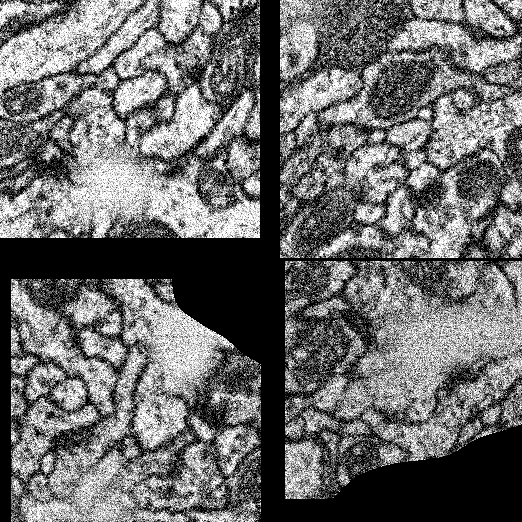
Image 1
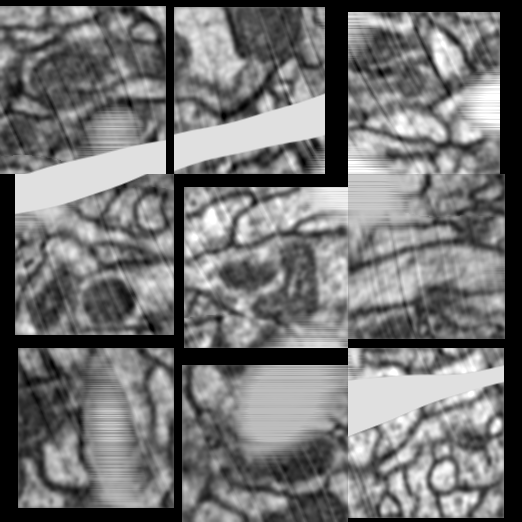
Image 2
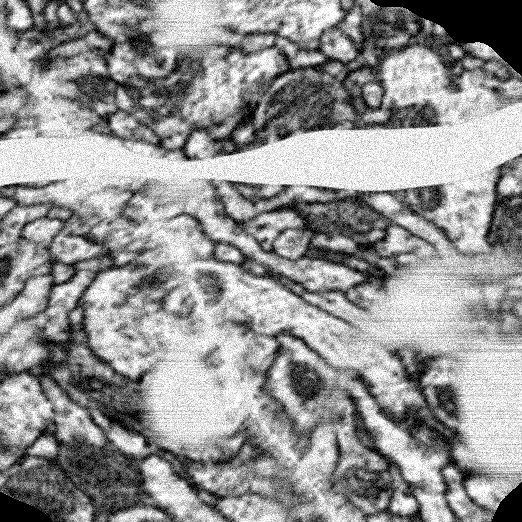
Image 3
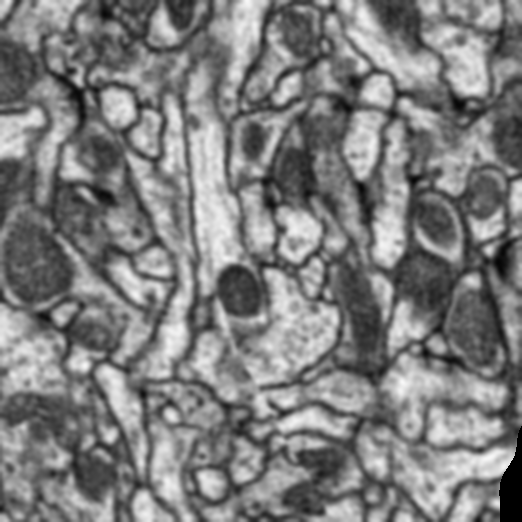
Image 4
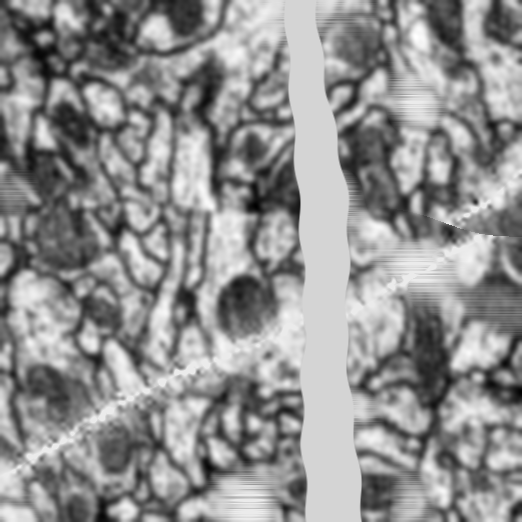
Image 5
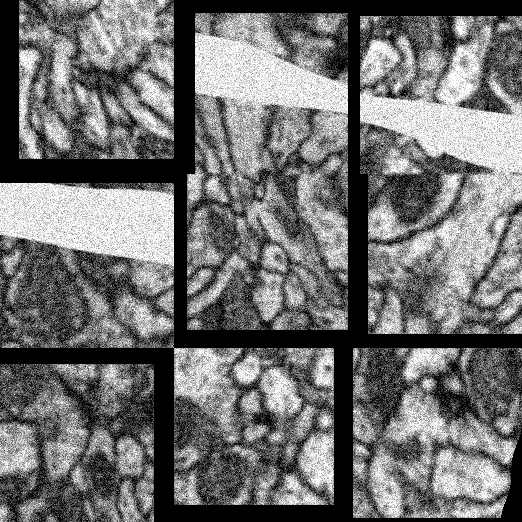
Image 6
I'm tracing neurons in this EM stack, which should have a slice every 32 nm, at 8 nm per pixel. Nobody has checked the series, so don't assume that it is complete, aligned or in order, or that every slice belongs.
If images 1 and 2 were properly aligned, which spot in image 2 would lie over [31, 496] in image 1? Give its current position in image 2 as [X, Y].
[44, 229]

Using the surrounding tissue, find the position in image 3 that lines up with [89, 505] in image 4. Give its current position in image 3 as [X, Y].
[66, 70]

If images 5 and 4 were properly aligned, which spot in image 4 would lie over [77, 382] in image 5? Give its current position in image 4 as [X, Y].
[62, 406]

